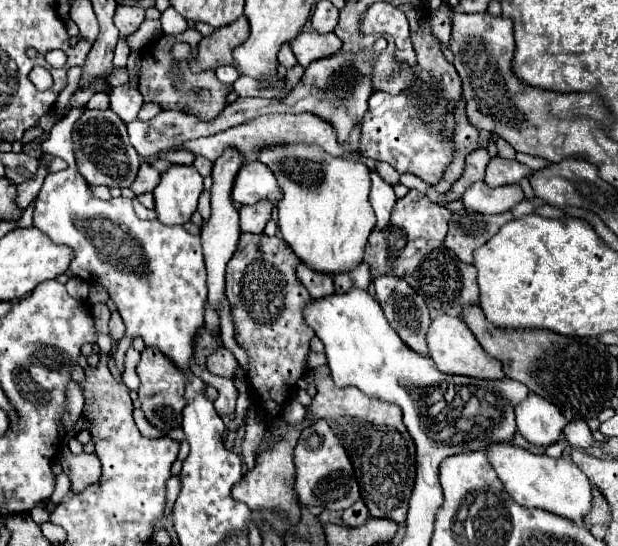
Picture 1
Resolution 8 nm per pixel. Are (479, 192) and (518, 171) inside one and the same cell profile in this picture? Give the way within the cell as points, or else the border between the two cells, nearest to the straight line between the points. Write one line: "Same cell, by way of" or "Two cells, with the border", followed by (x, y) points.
Two cells, with the border (484, 181), (485, 184), (487, 184), (487, 186), (490, 186), (491, 188), (506, 185), (519, 185)

